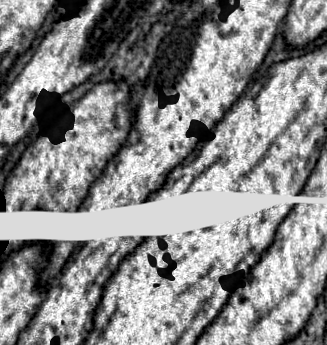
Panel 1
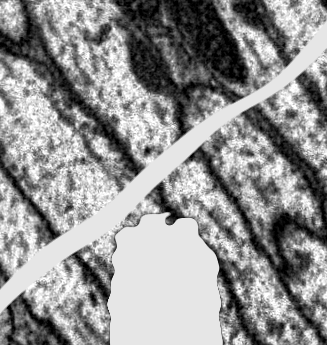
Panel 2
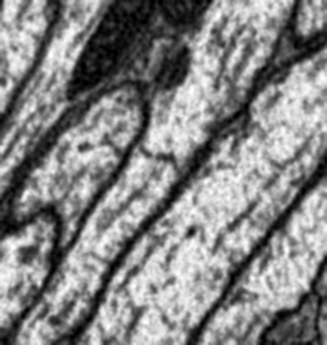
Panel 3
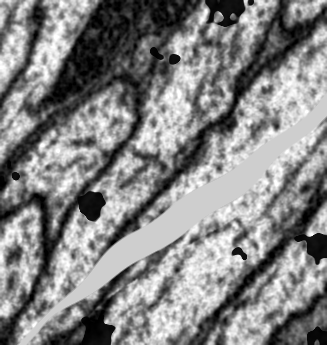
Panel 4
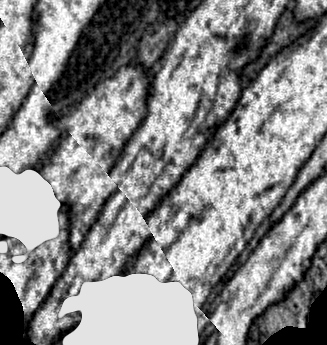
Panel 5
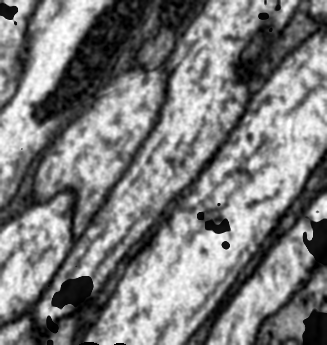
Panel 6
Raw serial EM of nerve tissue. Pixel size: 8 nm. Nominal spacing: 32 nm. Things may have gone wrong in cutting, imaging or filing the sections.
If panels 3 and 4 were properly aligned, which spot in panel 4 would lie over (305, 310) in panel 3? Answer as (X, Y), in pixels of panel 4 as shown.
(321, 313)

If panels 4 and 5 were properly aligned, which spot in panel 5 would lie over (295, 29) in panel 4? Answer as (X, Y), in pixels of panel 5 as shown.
(304, 25)

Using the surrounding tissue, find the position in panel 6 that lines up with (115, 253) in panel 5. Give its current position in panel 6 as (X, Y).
(116, 243)

